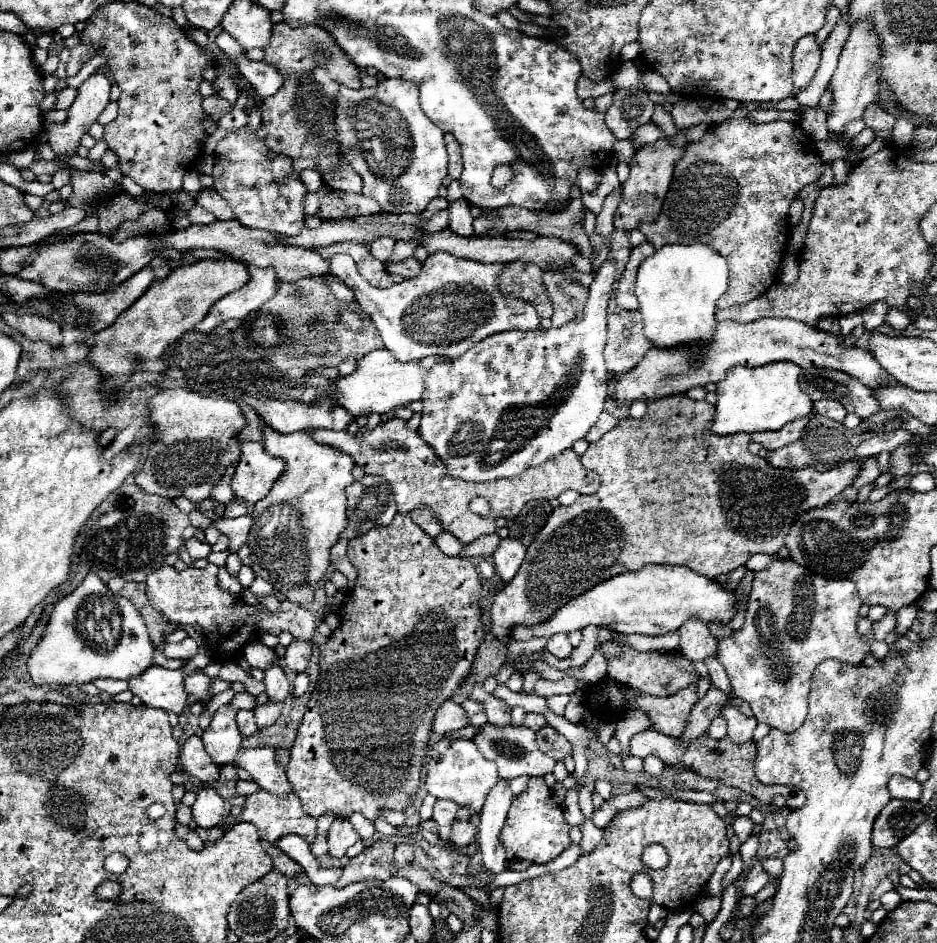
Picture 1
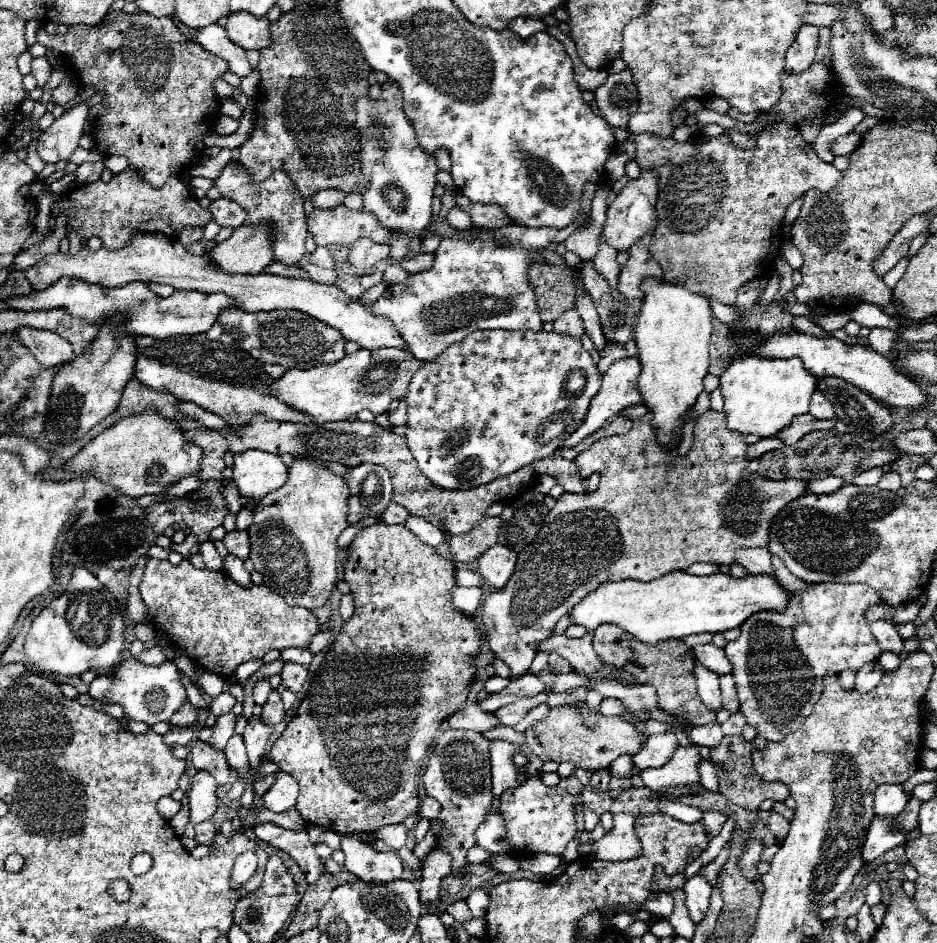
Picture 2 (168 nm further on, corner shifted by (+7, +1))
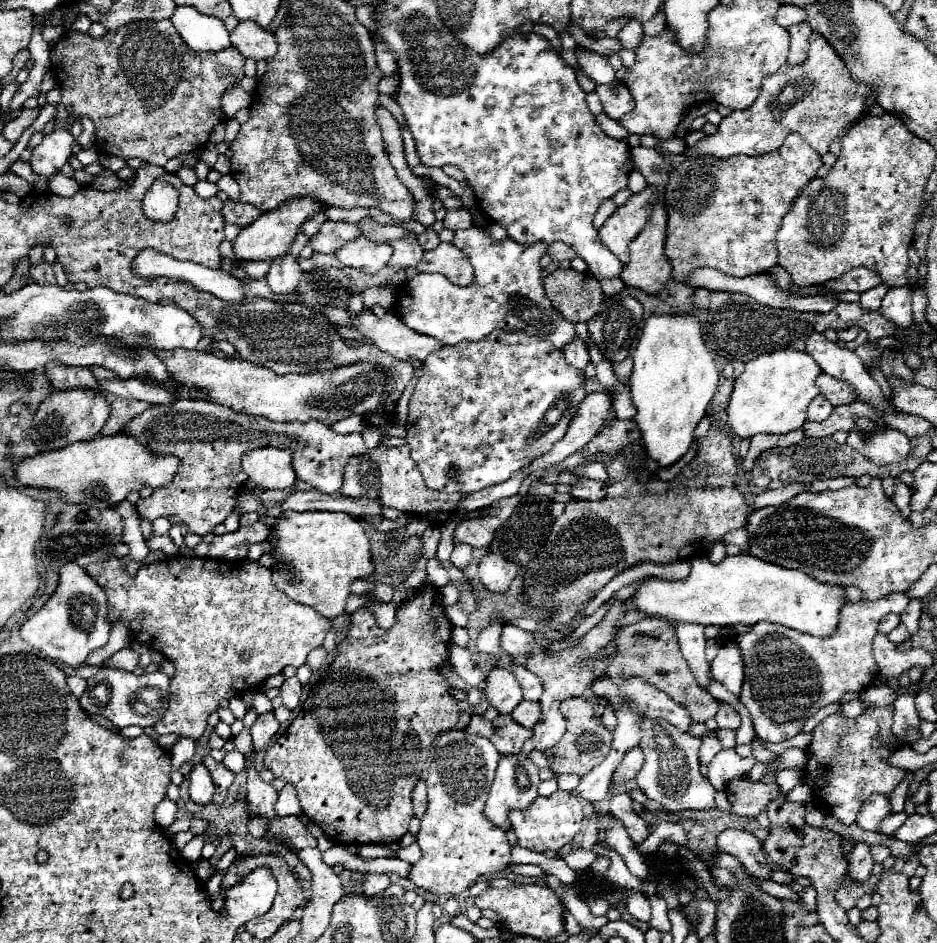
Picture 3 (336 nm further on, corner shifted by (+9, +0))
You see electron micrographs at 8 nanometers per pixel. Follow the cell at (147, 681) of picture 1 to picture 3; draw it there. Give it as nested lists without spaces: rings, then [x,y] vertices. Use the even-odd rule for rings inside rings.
[[[100,668],[98,674],[86,680],[86,690],[80,696],[80,706],[88,714],[100,714],[108,718],[116,728],[126,728],[132,724],[146,728],[164,716],[168,708],[168,684],[170,678],[160,670],[136,676],[128,670]]]

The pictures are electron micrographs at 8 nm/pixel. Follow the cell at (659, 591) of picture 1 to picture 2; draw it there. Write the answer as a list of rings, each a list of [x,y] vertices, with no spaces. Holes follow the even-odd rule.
[[[670,571],[654,581],[608,581],[588,593],[568,613],[572,623],[594,631],[600,623],[614,623],[642,643],[658,643],[680,639],[694,633],[724,633],[740,627],[752,613],[762,609],[782,611],[788,603],[788,593],[768,575],[748,575],[734,579],[726,573],[708,577],[690,575],[686,571]]]

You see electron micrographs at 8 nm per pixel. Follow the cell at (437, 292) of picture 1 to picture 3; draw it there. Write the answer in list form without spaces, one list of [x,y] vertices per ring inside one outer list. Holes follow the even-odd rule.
[[[472,226],[456,232],[454,246],[466,252],[472,262],[472,284],[466,288],[456,286],[442,274],[414,276],[402,286],[394,304],[396,316],[402,318],[408,328],[434,336],[446,346],[454,346],[462,340],[476,342],[494,330],[522,330],[530,336],[552,342],[558,350],[576,338],[576,324],[554,310],[540,282],[540,258],[546,254],[546,244],[538,242],[532,246],[520,246],[510,238],[496,242],[484,228]]]

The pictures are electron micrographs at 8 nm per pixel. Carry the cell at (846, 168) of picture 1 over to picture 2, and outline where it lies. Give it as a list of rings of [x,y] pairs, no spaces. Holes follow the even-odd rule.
[[[784,121],[774,127],[762,129],[756,135],[754,149],[736,147],[726,133],[718,137],[694,135],[686,143],[678,143],[672,137],[662,139],[658,135],[630,135],[628,141],[636,145],[636,163],[642,169],[658,171],[660,195],[658,195],[658,227],[650,239],[650,253],[660,263],[666,281],[682,281],[696,293],[706,293],[712,301],[734,307],[736,291],[740,285],[750,283],[756,277],[764,277],[770,271],[768,263],[778,255],[782,243],[782,219],[786,207],[808,189],[830,191],[844,177],[832,163],[824,163],[814,147],[806,143],[798,131]]]

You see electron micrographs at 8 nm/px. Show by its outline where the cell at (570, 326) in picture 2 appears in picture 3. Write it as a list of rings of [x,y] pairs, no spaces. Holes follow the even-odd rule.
[[[576,338],[574,342],[570,342],[564,348],[564,358],[568,360],[568,364],[572,368],[580,370],[580,376],[584,378],[584,370],[586,370],[588,362],[590,362],[590,354],[588,354],[588,350],[586,350],[586,346],[584,346],[584,342],[580,338]]]

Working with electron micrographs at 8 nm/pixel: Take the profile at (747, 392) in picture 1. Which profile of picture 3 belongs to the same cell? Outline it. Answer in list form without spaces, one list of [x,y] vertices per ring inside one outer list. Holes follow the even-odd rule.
[[[776,350],[772,354],[762,354],[754,360],[750,360],[742,372],[742,376],[734,382],[734,392],[728,404],[728,430],[736,438],[752,438],[756,434],[788,434],[796,428],[800,428],[806,422],[806,408],[808,404],[820,394],[816,386],[816,378],[822,374],[820,366],[806,354],[798,350]]]

